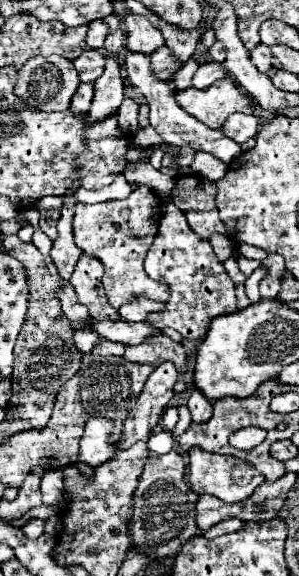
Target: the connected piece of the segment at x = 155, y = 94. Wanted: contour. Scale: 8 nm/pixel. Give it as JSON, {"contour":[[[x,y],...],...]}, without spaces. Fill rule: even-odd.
{"contour":[[[126,52],[126,72],[128,78],[132,82],[132,86],[140,88],[140,92],[144,94],[144,98],[148,100],[150,106],[150,124],[156,128],[156,132],[162,136],[162,140],[174,148],[186,148],[190,146],[192,150],[204,150],[212,156],[216,156],[222,162],[232,162],[242,150],[240,144],[236,144],[234,140],[226,138],[220,130],[212,130],[206,124],[202,124],[200,120],[192,118],[186,110],[182,110],[174,98],[174,92],[168,90],[168,82],[160,82],[158,78],[154,78],[154,72],[150,70],[150,58],[146,54],[140,52]]]}

